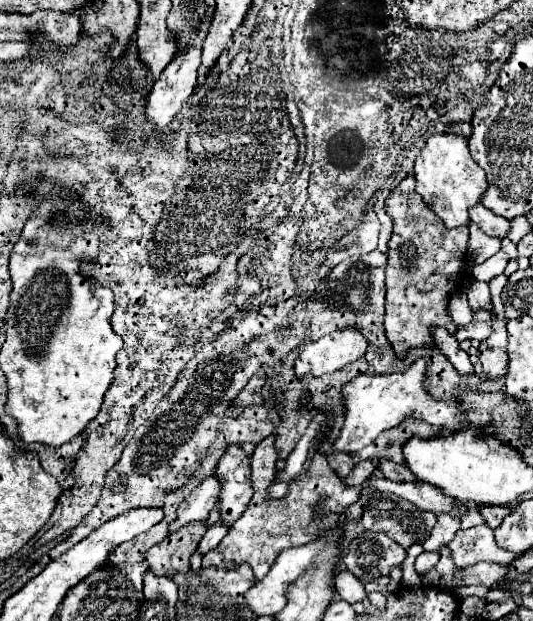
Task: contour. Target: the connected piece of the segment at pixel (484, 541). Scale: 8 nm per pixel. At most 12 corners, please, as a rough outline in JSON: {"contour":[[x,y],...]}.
{"contour":[[487,525],[459,529],[447,547],[457,567],[477,561],[509,565]]}

